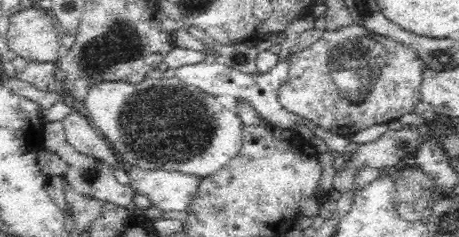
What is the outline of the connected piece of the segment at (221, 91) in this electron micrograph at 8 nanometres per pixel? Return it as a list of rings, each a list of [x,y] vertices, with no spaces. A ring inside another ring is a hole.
[[[208,58],[199,63],[192,63],[191,65],[180,66],[175,70],[175,76],[178,77],[185,85],[192,85],[196,89],[203,90],[212,94],[218,104],[222,104],[226,110],[236,113],[236,107],[238,99],[244,99],[250,103],[255,111],[268,123],[272,123],[274,126],[278,126],[283,129],[294,128],[298,124],[306,124],[312,128],[316,137],[324,140],[328,148],[331,151],[335,151],[341,155],[347,157],[348,153],[345,148],[349,145],[350,137],[346,137],[340,134],[334,134],[321,126],[316,125],[312,120],[289,112],[283,108],[283,105],[279,102],[278,94],[280,87],[288,80],[288,74],[290,72],[290,63],[278,62],[274,68],[271,68],[268,72],[258,72],[256,74],[246,74],[240,72],[235,68],[230,68],[225,64],[219,62],[211,62]]]

